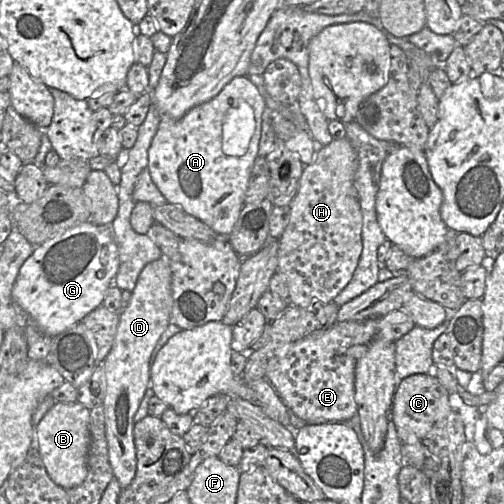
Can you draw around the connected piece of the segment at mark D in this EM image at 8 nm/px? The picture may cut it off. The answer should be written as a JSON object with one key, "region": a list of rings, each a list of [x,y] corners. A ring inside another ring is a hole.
{"region":[[[160,257],[143,268],[129,303],[119,313],[119,322],[111,350],[100,363],[103,365],[106,377],[103,405],[109,462],[114,478],[122,489],[132,482],[136,472],[134,416],[146,390],[150,387],[153,350],[171,324],[173,306],[171,283],[170,261],[165,257]]]}

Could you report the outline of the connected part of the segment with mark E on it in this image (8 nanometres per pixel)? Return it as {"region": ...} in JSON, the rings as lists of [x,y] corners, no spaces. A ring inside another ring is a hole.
{"region":[[[402,310],[379,318],[335,322],[325,330],[312,333],[280,347],[269,361],[265,378],[277,391],[287,408],[307,425],[348,421],[357,412],[355,401],[355,367],[374,338],[396,343],[416,324]]]}

